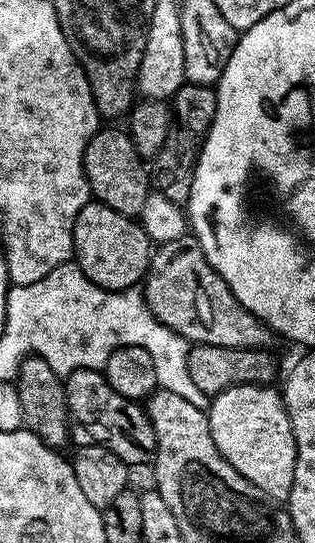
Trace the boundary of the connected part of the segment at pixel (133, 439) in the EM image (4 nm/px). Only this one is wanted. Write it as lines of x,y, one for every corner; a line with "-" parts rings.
74,370
65,375
66,403
70,413
70,437
75,447
103,446
112,451
127,467
153,463
158,450
156,432
145,409
135,399
120,396
108,384
102,370

